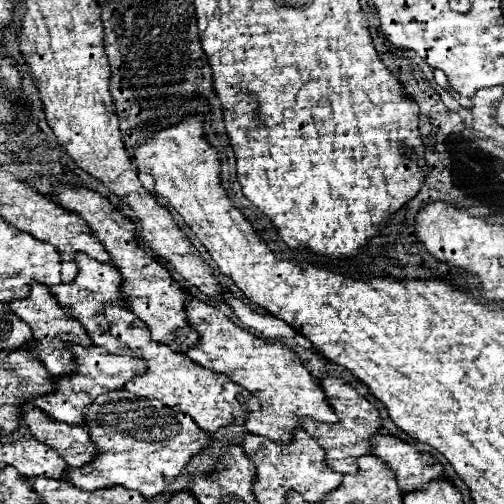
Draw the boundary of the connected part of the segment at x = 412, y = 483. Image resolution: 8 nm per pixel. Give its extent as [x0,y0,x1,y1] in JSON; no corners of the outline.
[370,435,444,491]

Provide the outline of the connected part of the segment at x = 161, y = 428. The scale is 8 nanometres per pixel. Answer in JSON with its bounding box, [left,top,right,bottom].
[64,391,208,499]

